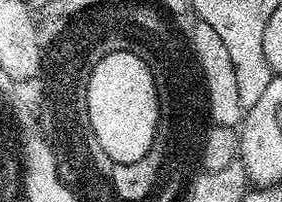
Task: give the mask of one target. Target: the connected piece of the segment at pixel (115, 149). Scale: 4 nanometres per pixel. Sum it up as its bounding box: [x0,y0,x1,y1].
[88,52,159,164]

